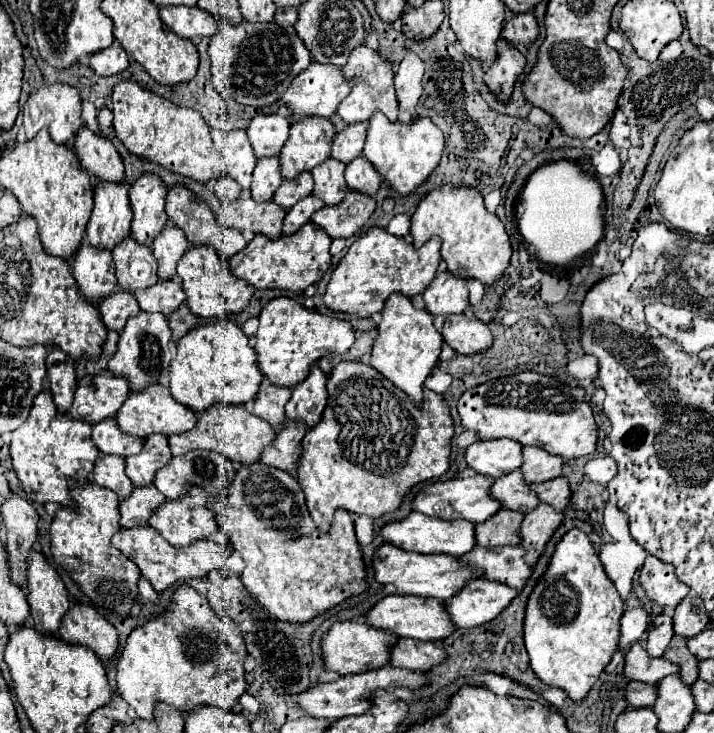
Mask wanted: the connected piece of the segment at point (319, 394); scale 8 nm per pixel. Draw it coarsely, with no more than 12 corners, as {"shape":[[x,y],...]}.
{"shape":[[318,364],[292,388],[286,416],[314,426],[326,406],[326,374]]}

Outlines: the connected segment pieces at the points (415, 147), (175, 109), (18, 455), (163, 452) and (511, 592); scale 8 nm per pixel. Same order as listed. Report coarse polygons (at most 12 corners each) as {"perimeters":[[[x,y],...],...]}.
{"perimeters":[[[382,112],[368,120],[364,156],[400,194],[438,166],[442,130]],[[114,86],[116,134],[132,154],[198,182],[214,142],[196,110]],[[48,390],[12,432],[12,466],[32,502],[72,504],[100,454],[92,424]],[[166,436],[146,438],[142,452],[126,458],[134,486],[152,484],[170,460]],[[476,578],[444,608],[458,628],[494,620],[518,590]]]}

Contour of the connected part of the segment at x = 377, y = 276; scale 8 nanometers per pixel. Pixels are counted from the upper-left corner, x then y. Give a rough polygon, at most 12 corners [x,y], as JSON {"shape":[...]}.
{"shape":[[372,226],[332,270],[330,310],[370,316],[424,292],[440,240]]}

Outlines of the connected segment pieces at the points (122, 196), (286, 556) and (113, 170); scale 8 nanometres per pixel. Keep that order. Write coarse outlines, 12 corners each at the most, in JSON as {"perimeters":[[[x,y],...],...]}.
{"perimeters":[[[96,184],[86,240],[114,248],[130,234],[130,184]],[[242,464],[208,504],[270,614],[366,590],[348,512],[314,528],[296,476]],[[88,126],[74,152],[96,180],[124,180],[124,164],[110,140]]]}

